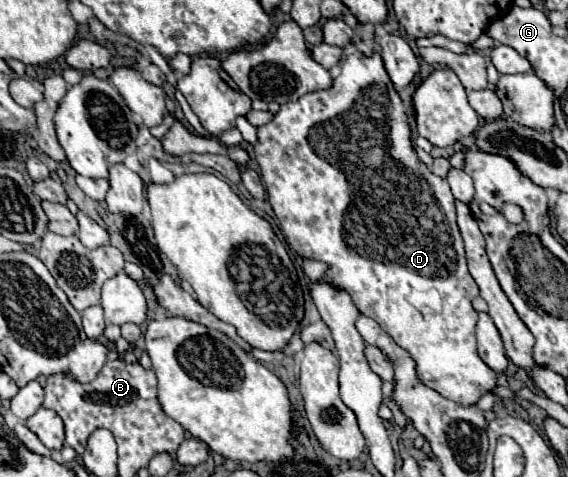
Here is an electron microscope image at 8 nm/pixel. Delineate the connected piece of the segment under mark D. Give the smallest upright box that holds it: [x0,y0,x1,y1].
[254,44,496,406]

